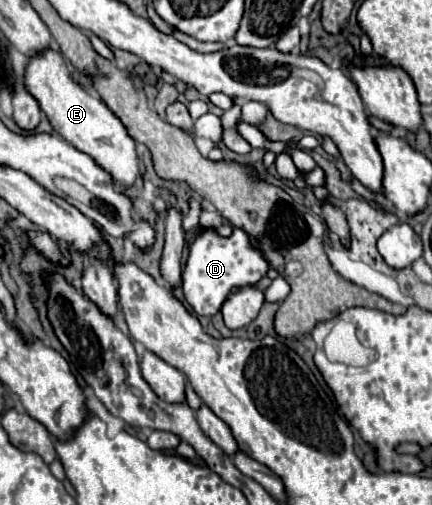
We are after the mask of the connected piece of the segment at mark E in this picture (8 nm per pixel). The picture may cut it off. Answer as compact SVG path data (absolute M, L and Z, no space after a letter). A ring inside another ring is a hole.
M45 49L41 55L29 61L29 67L25 71L25 87L37 99L53 129L69 145L93 157L93 161L113 177L113 183L117 183L117 187L133 187L135 181L143 177L135 139L127 133L125 125L103 101L99 101L91 91L83 89L73 79L71 69L65 65L63 55L59 51Z

